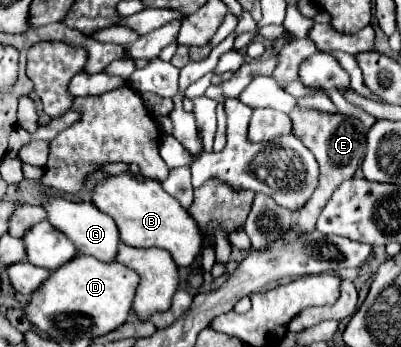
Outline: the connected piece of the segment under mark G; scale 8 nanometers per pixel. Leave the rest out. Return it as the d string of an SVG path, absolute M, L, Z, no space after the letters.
M62 197L48 199L44 203L44 209L48 211L48 221L56 229L66 233L68 239L72 239L72 243L78 247L80 253L92 255L92 257L96 257L100 261L106 261L106 263L116 261L116 251L118 251L118 245L120 245L120 235L118 235L118 227L116 227L112 217L102 213L92 203L74 203L74 201L66 201Z

